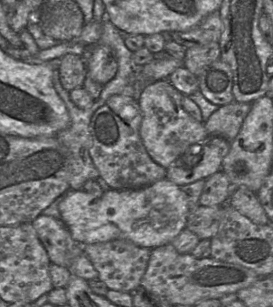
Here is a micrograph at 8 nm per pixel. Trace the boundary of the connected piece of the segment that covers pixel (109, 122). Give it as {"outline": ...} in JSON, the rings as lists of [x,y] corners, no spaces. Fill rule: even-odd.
{"outline":[[[107,103],[100,107],[91,118],[92,145],[90,156],[101,178],[114,190],[140,189],[166,178],[166,169],[152,160],[143,145],[140,137],[141,121],[142,114],[140,110],[137,110],[137,114],[133,118],[122,120]]]}

